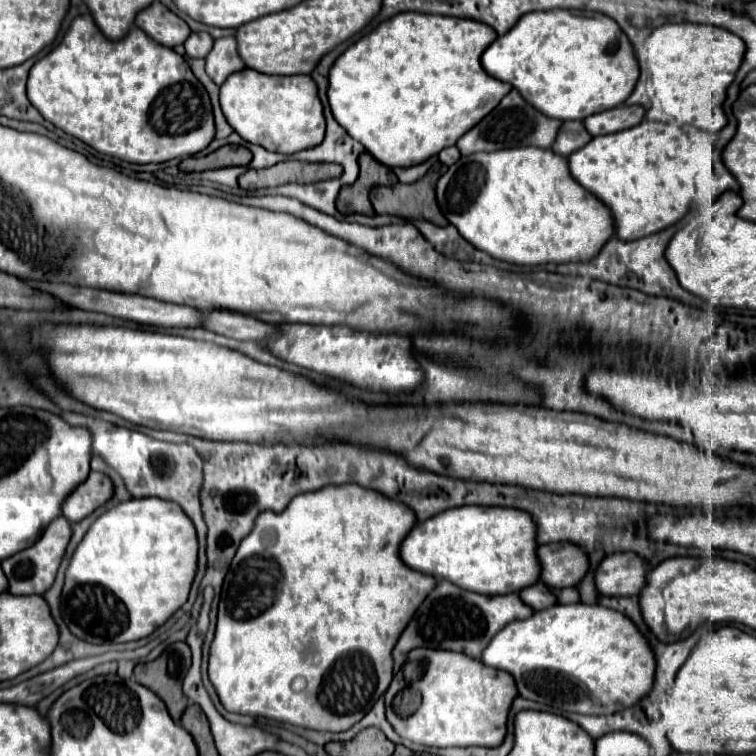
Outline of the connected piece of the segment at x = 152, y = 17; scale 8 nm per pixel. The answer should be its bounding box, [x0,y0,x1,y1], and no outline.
[135,1,191,47]

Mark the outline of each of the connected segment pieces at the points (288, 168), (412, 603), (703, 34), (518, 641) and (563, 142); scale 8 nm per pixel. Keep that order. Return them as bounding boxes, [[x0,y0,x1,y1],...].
[[239,161,343,191],[209,485,435,733],[645,23,745,133],[481,603,655,715],[553,121,591,157]]

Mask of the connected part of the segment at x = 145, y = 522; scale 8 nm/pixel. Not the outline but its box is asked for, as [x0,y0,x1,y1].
[61,497,197,643]

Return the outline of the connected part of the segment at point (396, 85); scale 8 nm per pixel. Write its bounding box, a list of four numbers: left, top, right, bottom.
[327,13,513,167]

